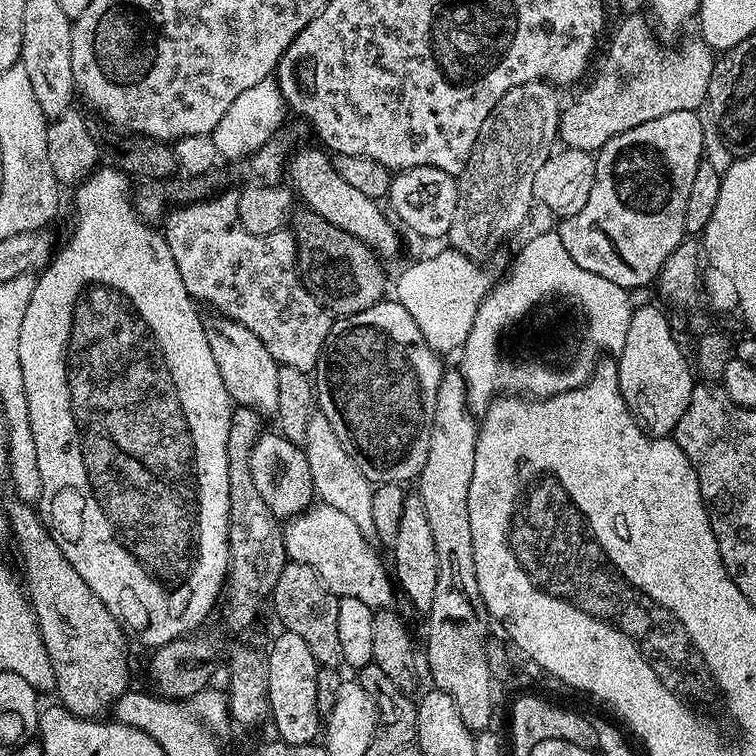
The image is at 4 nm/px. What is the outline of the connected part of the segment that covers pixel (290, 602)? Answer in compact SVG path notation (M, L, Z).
M297 560L285 564L270 595L270 605L272 604L277 618L280 619L279 627L304 639L310 654L314 654L316 663L321 668L339 669L342 664L342 648L338 643L339 601L340 597L326 587L322 578L318 578L318 574L310 570L310 566Z

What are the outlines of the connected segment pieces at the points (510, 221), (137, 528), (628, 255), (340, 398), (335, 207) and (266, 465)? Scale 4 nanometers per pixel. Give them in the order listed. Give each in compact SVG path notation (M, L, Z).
M542 80L508 88L482 122L474 150L458 177L460 193L446 237L456 251L483 261L483 256L490 255L523 226L528 211L534 208L534 177L546 166L558 140L562 103L556 92Z
M116 166L104 167L97 167L96 171L85 180L81 180L75 189L75 192L77 191L76 204L84 209L81 210L80 217L77 218L76 225L72 228L72 237L69 238L68 245L61 252L59 249L53 255L52 261L44 267L43 272L36 276L34 294L30 294L30 302L26 306L26 314L22 318L22 330L18 334L18 362L22 362L22 382L26 382L26 410L30 410L30 434L34 434L34 450L38 454L38 478L40 479L38 511L42 522L50 530L54 542L58 542L58 550L62 550L62 554L66 554L66 558L70 558L70 566L74 566L74 570L78 570L78 574L82 574L82 582L86 582L86 586L90 586L90 590L94 590L94 594L98 594L98 598L102 598L106 610L110 610L110 614L114 614L114 618L120 621L121 625L133 637L136 635L144 644L159 646L165 644L167 640L178 640L181 636L196 630L192 628L198 627L211 614L212 607L215 604L217 607L222 600L230 567L228 562L230 474L228 473L228 459L226 458L226 442L228 441L230 418L234 405L228 396L226 386L222 383L222 374L218 374L218 366L214 362L214 353L210 350L210 342L206 342L204 320L202 316L196 313L197 301L193 300L191 294L186 290L186 282L182 282L182 274L178 274L178 266L174 262L174 254L170 254L170 246L164 241L163 235L157 229L156 232L152 229L155 227L151 223L141 220L140 215L136 213L134 196L130 188L128 192L129 177Z
M674 110L674 114L650 118L650 122L642 122L642 126L634 126L634 130L610 138L610 142L595 153L596 181L590 190L590 198L586 198L586 206L582 206L578 214L563 217L558 225L562 246L566 246L570 258L574 258L582 270L590 270L590 274L598 274L614 282L614 286L629 290L644 288L659 277L670 254L674 254L676 247L686 239L686 201L690 198L694 173L704 159L700 117L699 111Z
M395 298L379 300L358 314L333 319L314 369L318 412L330 422L330 430L338 434L338 442L342 442L346 454L354 458L354 466L358 466L373 485L407 485L407 480L415 481L422 466L426 466L434 404L438 402L438 386L446 371L440 360L426 338L422 338L422 330L418 330L418 322L410 318L410 310Z
M323 147L300 148L291 153L286 165L286 176L294 189L295 195L305 200L311 211L317 212L326 222L338 226L338 230L346 230L354 234L363 244L367 244L373 252L381 257L392 256L396 252L396 228L397 225L390 219L389 213L380 209L377 201L366 198L355 186L350 186L334 170L332 156Z
M265 431L252 447L254 486L258 486L258 494L266 498L266 506L270 506L276 519L287 522L305 512L314 503L310 462L306 462L306 454L301 445L290 442L275 431L272 432Z

